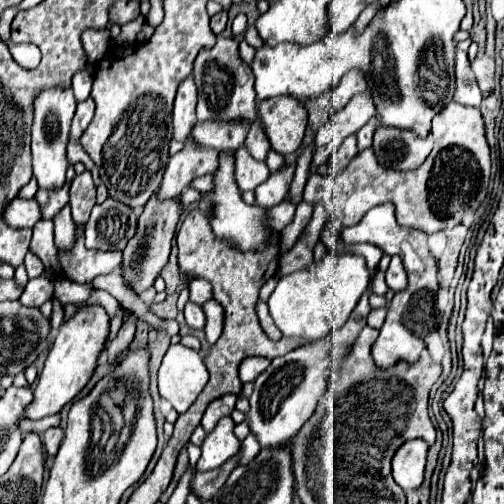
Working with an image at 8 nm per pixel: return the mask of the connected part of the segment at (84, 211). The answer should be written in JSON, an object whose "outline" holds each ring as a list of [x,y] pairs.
{"outline":[[[84,171],[74,177],[72,193],[70,193],[72,217],[76,223],[86,223],[92,207],[96,205],[96,185],[92,181],[92,173]]]}

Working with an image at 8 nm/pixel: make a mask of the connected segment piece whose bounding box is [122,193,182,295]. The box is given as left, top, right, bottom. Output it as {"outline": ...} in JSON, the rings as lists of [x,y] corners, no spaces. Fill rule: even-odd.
{"outline":[[[154,193],[148,201],[148,205],[144,205],[142,215],[138,217],[138,229],[134,233],[134,237],[128,241],[126,249],[124,249],[124,259],[122,259],[122,277],[124,283],[136,293],[144,293],[146,289],[150,289],[156,281],[156,277],[160,275],[160,271],[166,267],[168,257],[170,257],[170,249],[172,249],[172,239],[176,233],[176,225],[178,219],[182,215],[182,205],[180,199],[158,199],[158,193]]]}

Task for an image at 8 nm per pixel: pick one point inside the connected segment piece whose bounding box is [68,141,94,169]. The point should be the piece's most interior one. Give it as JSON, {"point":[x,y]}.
{"point":[75,153]}

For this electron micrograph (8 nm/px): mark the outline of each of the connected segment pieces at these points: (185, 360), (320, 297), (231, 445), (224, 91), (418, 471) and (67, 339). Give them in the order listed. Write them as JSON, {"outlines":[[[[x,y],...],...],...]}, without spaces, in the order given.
{"outlines":[[[[182,343],[170,345],[158,371],[160,395],[166,397],[178,413],[184,413],[196,401],[206,383],[208,369],[200,351]]],[[[328,253],[320,263],[280,277],[276,289],[268,299],[270,315],[284,337],[298,337],[306,341],[318,341],[340,329],[350,317],[352,309],[360,301],[368,287],[368,269],[364,259],[350,253]]],[[[222,417],[212,433],[206,435],[202,443],[202,457],[196,463],[196,471],[218,469],[228,457],[236,455],[240,449],[240,441],[234,435],[232,417]]],[[[218,37],[214,47],[206,47],[198,53],[194,61],[194,81],[198,87],[198,107],[196,115],[198,121],[208,119],[256,119],[256,91],[254,91],[254,77],[248,63],[240,59],[238,41],[234,37]]],[[[424,439],[406,441],[392,457],[392,473],[394,481],[404,489],[418,489],[424,481],[426,467],[426,451],[428,445]]],[[[100,305],[82,307],[70,321],[66,321],[60,327],[60,333],[52,349],[48,351],[44,369],[34,387],[34,399],[24,407],[24,413],[30,415],[30,419],[42,419],[46,415],[58,413],[88,383],[96,367],[96,359],[106,343],[108,327],[110,327],[110,317]]]]}

